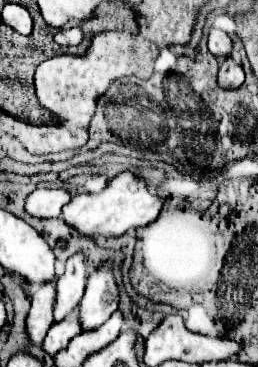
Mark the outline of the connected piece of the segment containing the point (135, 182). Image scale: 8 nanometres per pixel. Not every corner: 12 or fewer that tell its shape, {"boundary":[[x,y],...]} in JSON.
{"boundary":[[120,173],[64,205],[86,237],[120,237],[156,221],[162,199]]}

